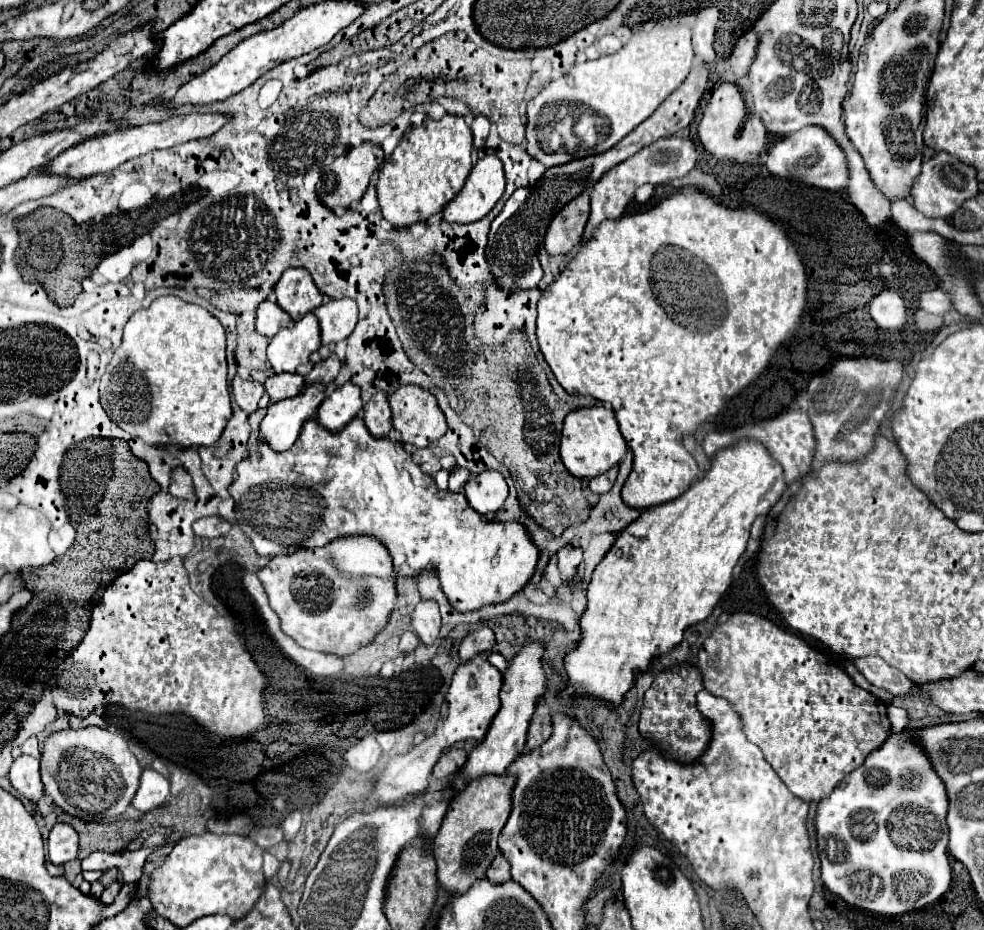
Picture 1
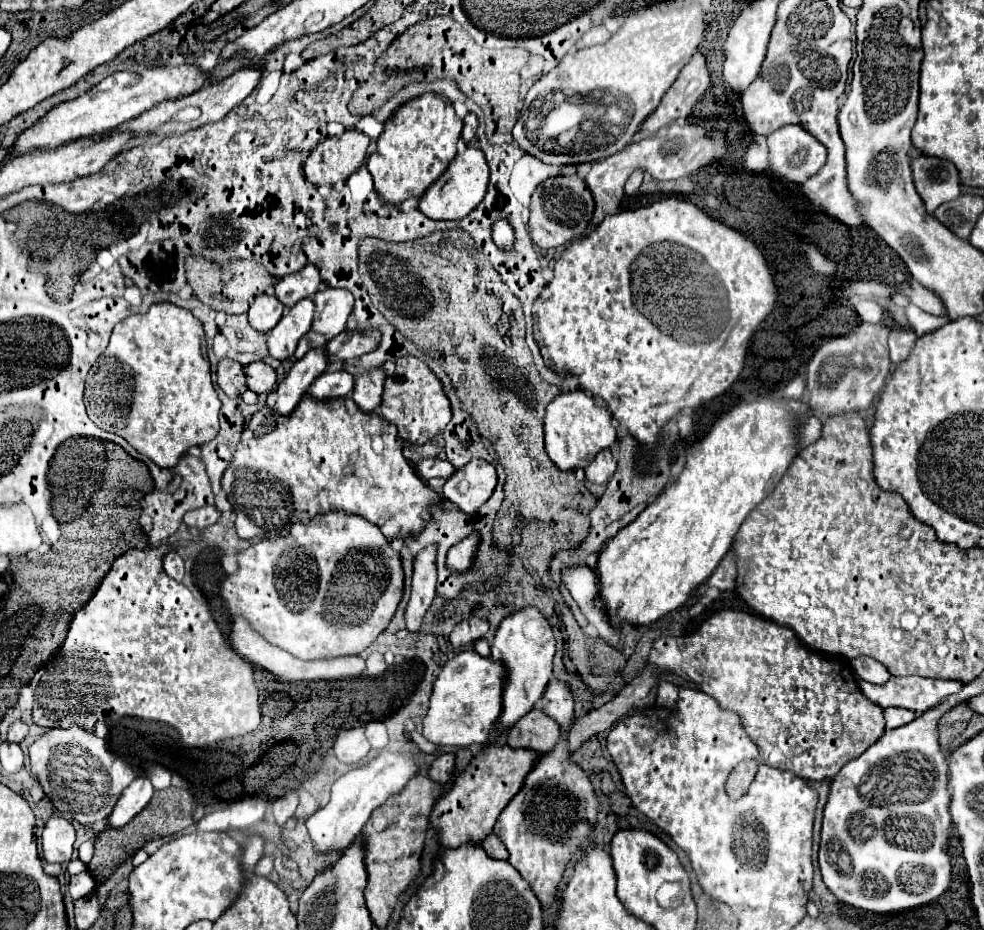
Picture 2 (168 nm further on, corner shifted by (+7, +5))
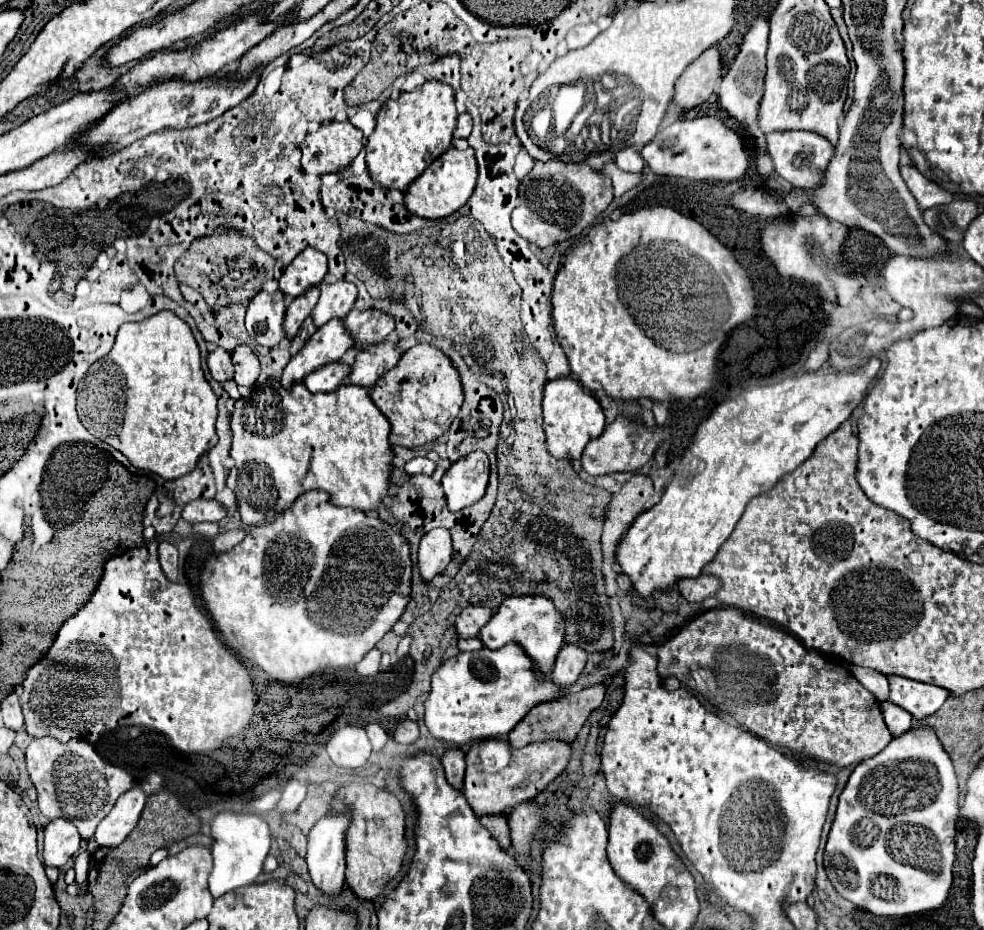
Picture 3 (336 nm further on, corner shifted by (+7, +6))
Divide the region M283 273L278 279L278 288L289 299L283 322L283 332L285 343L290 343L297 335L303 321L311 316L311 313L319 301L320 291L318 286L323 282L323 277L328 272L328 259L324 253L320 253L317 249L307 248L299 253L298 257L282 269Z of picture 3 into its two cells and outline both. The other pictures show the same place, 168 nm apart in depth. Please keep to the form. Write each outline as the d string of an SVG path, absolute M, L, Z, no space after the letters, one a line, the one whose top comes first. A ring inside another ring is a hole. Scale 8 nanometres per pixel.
M307 248L282 270L278 288L287 299L295 299L323 282L323 277L328 272L328 259L317 249Z
M318 286L311 287L300 297L289 299L283 322L285 343L290 343L297 335L303 321L311 316L311 313L319 301L320 291Z

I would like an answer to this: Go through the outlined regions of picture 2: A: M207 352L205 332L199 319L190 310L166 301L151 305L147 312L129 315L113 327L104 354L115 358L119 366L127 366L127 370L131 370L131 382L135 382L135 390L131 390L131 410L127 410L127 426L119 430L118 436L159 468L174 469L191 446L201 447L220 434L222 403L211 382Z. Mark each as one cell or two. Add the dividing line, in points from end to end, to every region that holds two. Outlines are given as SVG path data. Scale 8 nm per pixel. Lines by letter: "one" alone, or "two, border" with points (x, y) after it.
A: one

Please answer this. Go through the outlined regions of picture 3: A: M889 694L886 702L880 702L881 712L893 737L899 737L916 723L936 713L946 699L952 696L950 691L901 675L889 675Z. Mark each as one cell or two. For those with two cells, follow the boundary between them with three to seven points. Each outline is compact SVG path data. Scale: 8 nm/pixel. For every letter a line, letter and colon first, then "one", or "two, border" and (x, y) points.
A: two, border (885, 702), (893, 702), (904, 708), (912, 716), (915, 723)

